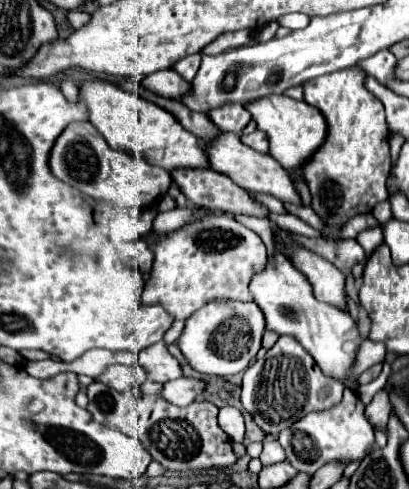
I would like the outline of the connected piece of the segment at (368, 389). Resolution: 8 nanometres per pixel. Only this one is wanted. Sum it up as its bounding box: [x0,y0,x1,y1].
[357,362,391,405]

